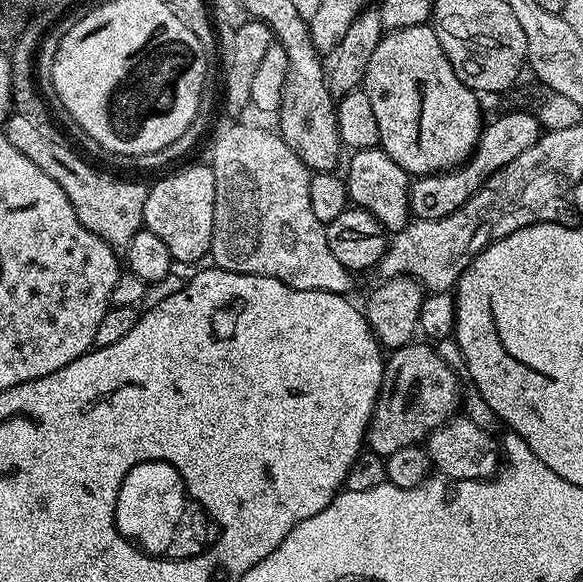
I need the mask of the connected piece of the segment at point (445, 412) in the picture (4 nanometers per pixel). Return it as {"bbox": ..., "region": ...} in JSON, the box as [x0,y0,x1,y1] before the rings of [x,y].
{"bbox":[367,339,463,459],"region":[[[417,339],[392,350],[385,362],[381,394],[377,396],[377,406],[373,408],[373,419],[367,430],[368,448],[384,459],[399,451],[399,447],[424,442],[458,412],[463,400],[463,385],[460,384],[457,373],[432,344]]]}

